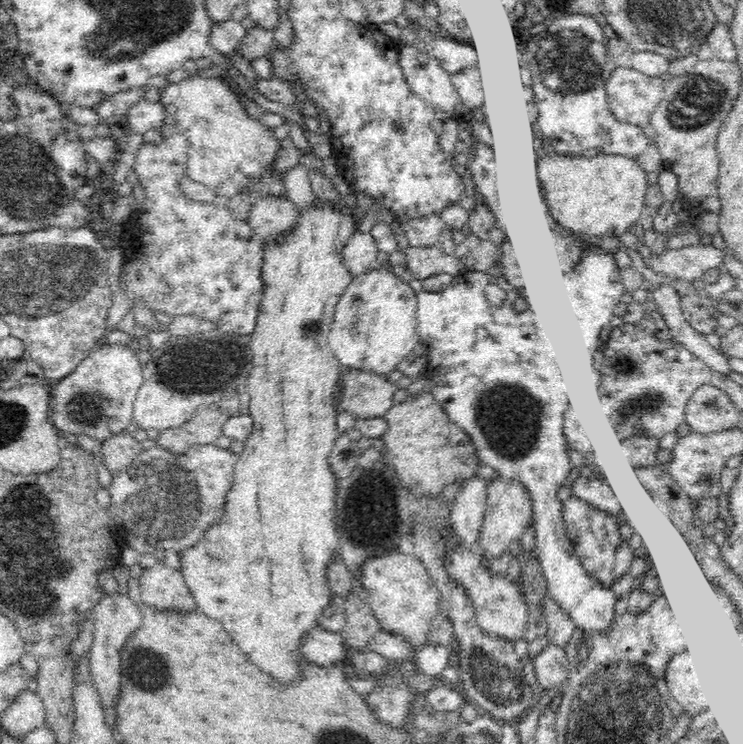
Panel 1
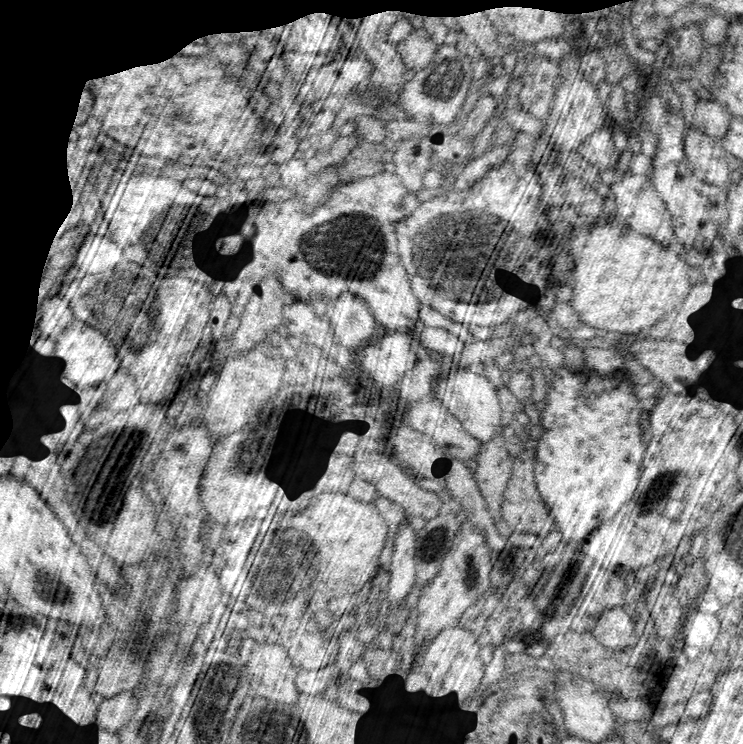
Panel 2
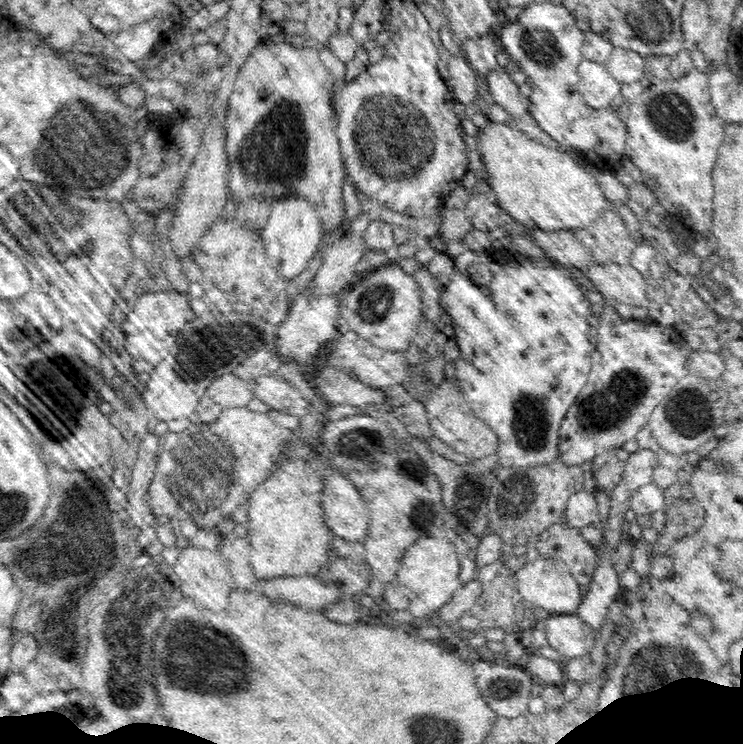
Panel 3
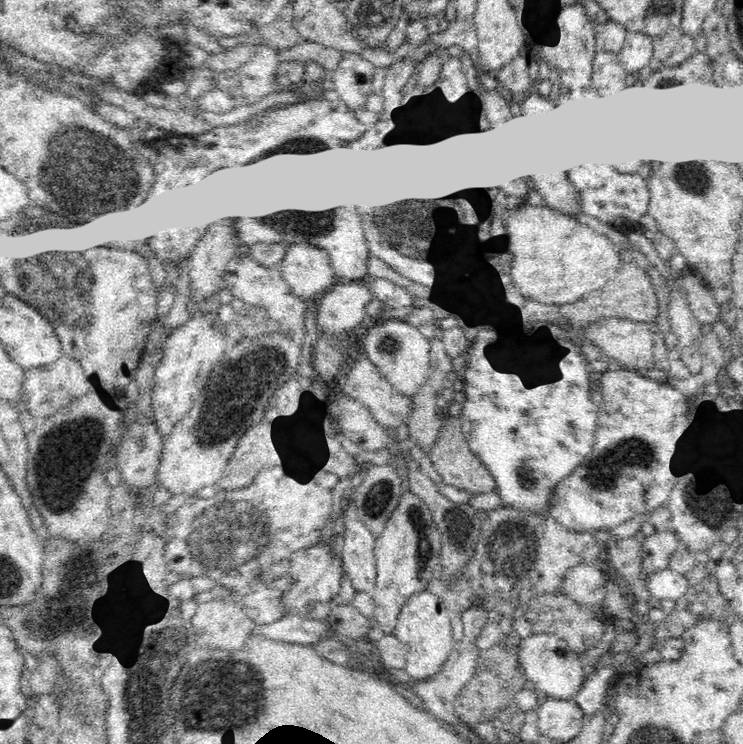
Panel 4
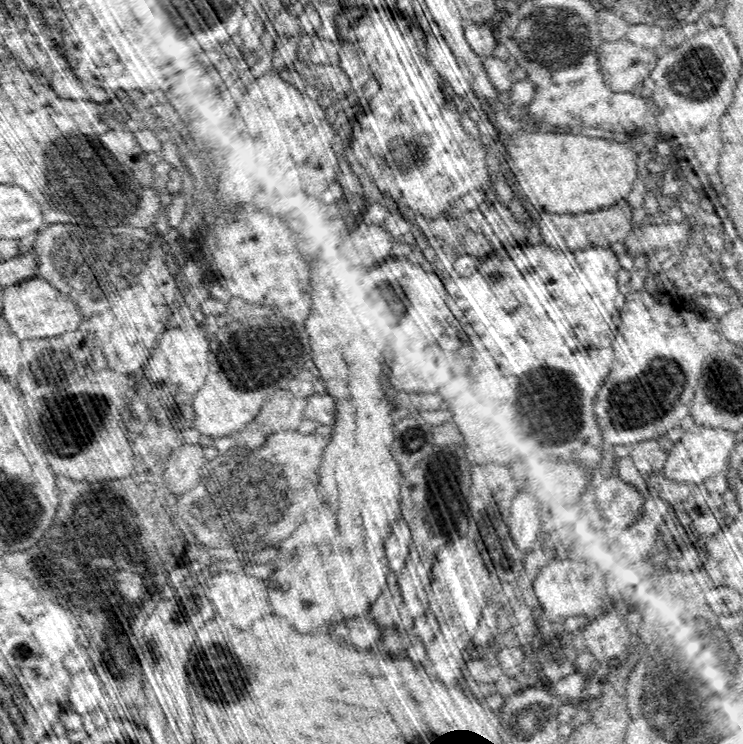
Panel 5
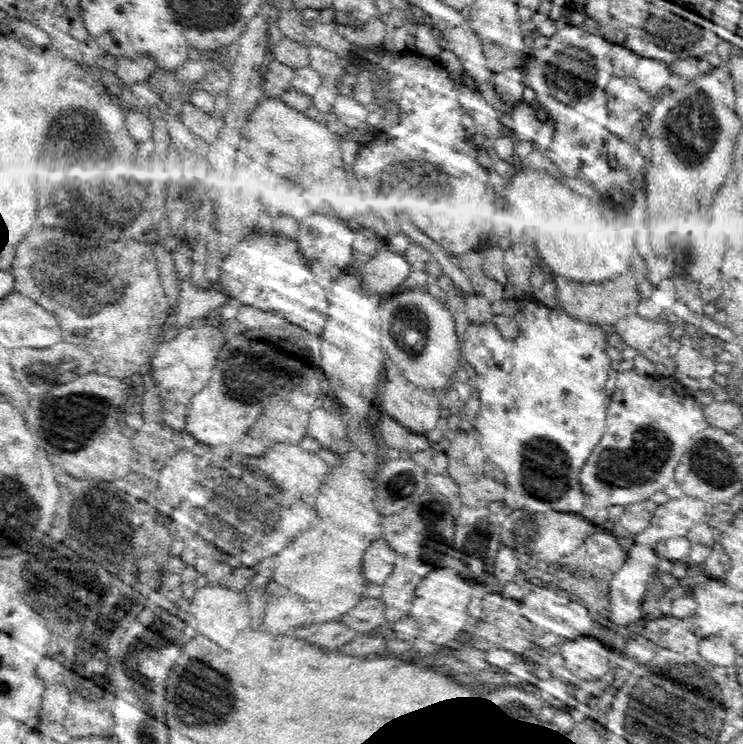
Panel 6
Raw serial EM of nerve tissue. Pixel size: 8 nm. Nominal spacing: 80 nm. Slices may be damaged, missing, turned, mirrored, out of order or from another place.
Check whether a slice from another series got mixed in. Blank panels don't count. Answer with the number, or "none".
none

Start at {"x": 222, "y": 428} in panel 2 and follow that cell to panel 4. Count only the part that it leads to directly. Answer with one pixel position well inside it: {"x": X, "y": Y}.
{"x": 189, "y": 355}

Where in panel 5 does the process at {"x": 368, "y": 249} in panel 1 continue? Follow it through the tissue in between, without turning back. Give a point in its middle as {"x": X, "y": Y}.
{"x": 366, "y": 246}

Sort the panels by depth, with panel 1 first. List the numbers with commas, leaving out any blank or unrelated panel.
1, 5, 6, 3, 4, 2

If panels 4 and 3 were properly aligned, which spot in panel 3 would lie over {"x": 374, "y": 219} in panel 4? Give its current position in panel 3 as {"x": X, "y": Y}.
{"x": 352, "y": 147}

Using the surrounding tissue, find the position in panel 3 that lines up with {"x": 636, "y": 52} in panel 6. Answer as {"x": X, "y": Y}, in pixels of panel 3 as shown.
{"x": 607, "y": 42}

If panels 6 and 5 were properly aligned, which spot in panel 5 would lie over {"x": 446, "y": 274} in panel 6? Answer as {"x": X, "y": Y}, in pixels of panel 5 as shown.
{"x": 426, "y": 246}

